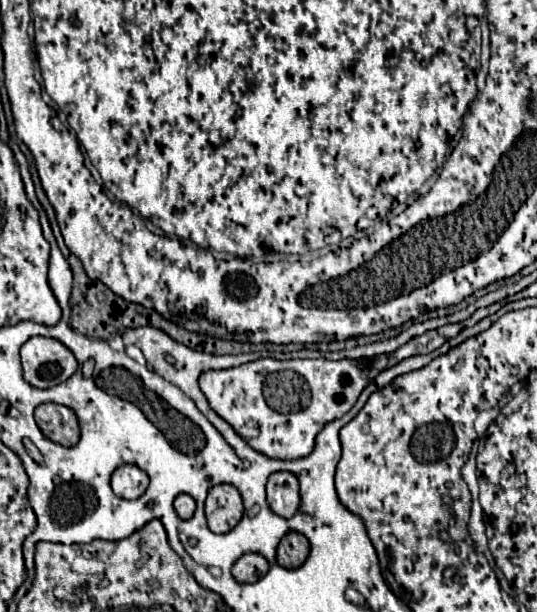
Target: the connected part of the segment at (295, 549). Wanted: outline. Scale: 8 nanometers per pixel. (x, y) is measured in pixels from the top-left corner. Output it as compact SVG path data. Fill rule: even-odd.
M288 532L278 544L278 564L284 568L298 568L308 558L310 544L300 532Z

